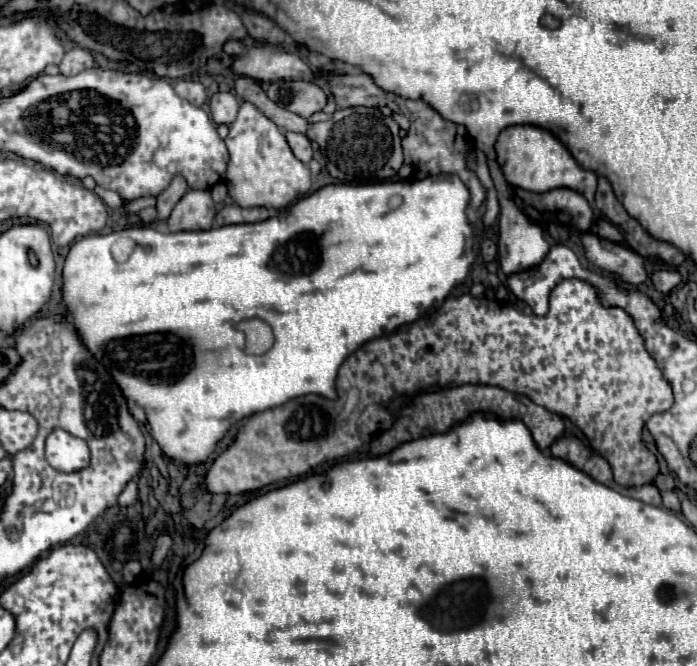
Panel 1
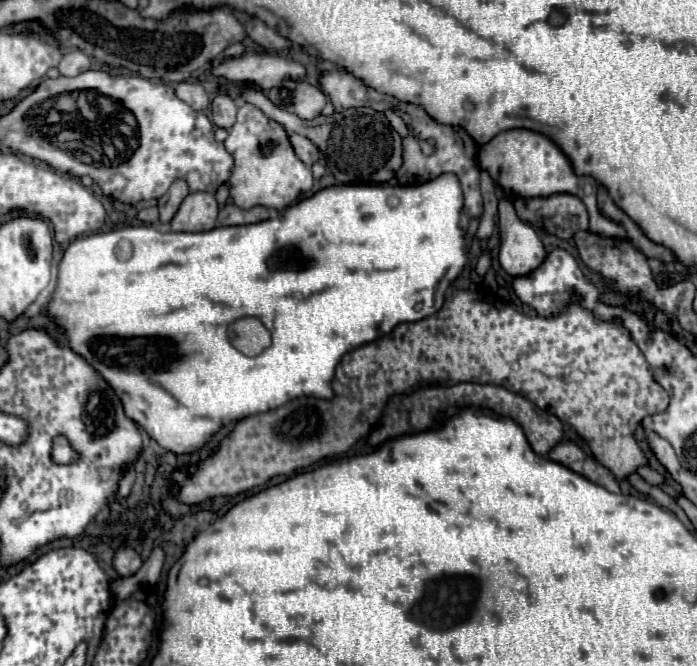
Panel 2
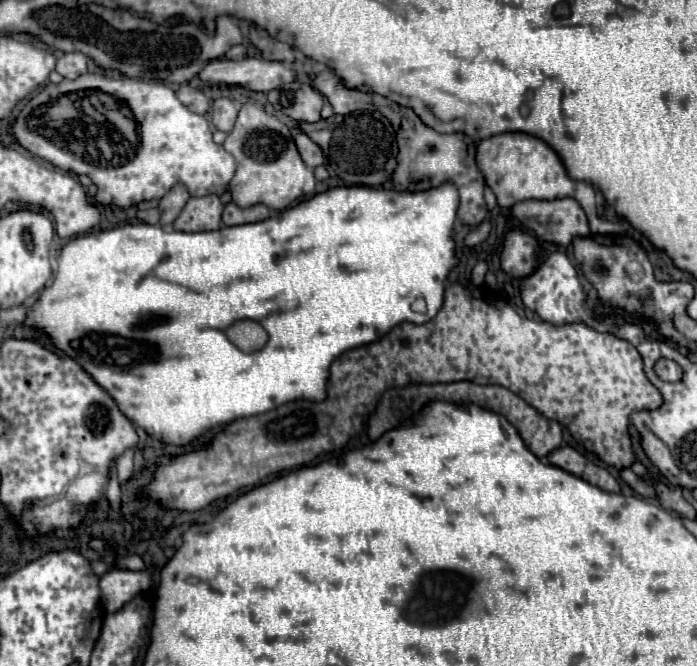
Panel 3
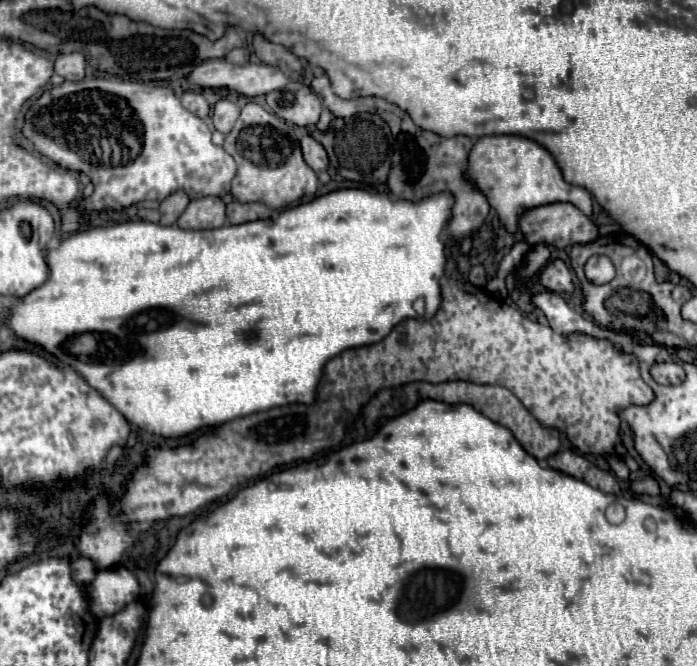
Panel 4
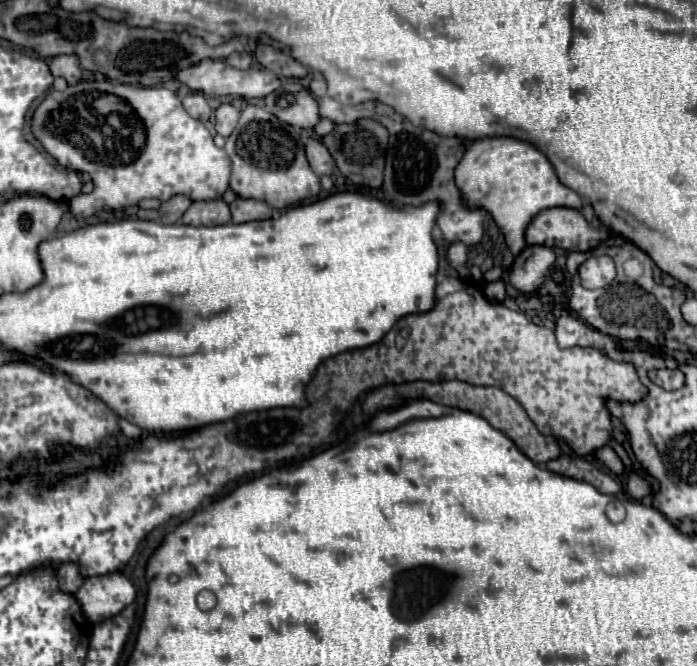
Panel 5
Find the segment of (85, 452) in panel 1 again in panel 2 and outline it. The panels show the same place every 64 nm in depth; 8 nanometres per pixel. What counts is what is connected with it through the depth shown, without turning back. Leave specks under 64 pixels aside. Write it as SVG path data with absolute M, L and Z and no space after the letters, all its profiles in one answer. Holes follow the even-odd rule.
M58 436L54 440L54 448L52 448L52 458L58 462L58 464L68 464L76 458L76 452L72 450L72 446L68 444L68 440L64 440L62 436Z

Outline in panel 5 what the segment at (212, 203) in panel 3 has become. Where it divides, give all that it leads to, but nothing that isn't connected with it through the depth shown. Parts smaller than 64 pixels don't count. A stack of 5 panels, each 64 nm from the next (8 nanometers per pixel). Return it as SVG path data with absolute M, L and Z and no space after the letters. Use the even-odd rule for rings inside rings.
M222 198L210 202L192 202L188 212L182 216L184 224L200 226L200 224L228 224L232 220L230 208Z

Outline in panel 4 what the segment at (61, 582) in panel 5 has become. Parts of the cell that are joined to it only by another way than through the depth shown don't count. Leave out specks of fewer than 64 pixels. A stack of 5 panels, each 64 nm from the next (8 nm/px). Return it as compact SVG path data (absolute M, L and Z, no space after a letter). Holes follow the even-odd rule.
M76 558L70 562L70 570L72 570L72 580L82 586L88 584L92 580L92 576L96 576L96 568L92 564L92 560L84 560L84 558Z

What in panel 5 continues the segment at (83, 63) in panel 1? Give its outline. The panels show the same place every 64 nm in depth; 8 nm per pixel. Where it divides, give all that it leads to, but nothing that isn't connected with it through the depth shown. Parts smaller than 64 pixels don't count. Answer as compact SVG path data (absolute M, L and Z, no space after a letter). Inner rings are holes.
M56 56L50 62L52 76L62 76L70 86L78 84L82 78L82 70L78 66L76 56Z

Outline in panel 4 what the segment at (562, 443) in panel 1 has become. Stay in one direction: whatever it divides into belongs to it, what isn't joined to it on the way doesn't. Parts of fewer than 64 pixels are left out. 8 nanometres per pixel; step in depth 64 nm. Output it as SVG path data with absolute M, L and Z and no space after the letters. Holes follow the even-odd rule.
M558 452L556 456L550 456L548 458L548 466L558 470L558 472L564 472L568 476L574 476L578 480L584 480L586 472L590 472L592 464L580 456L580 454L574 454L574 452Z

